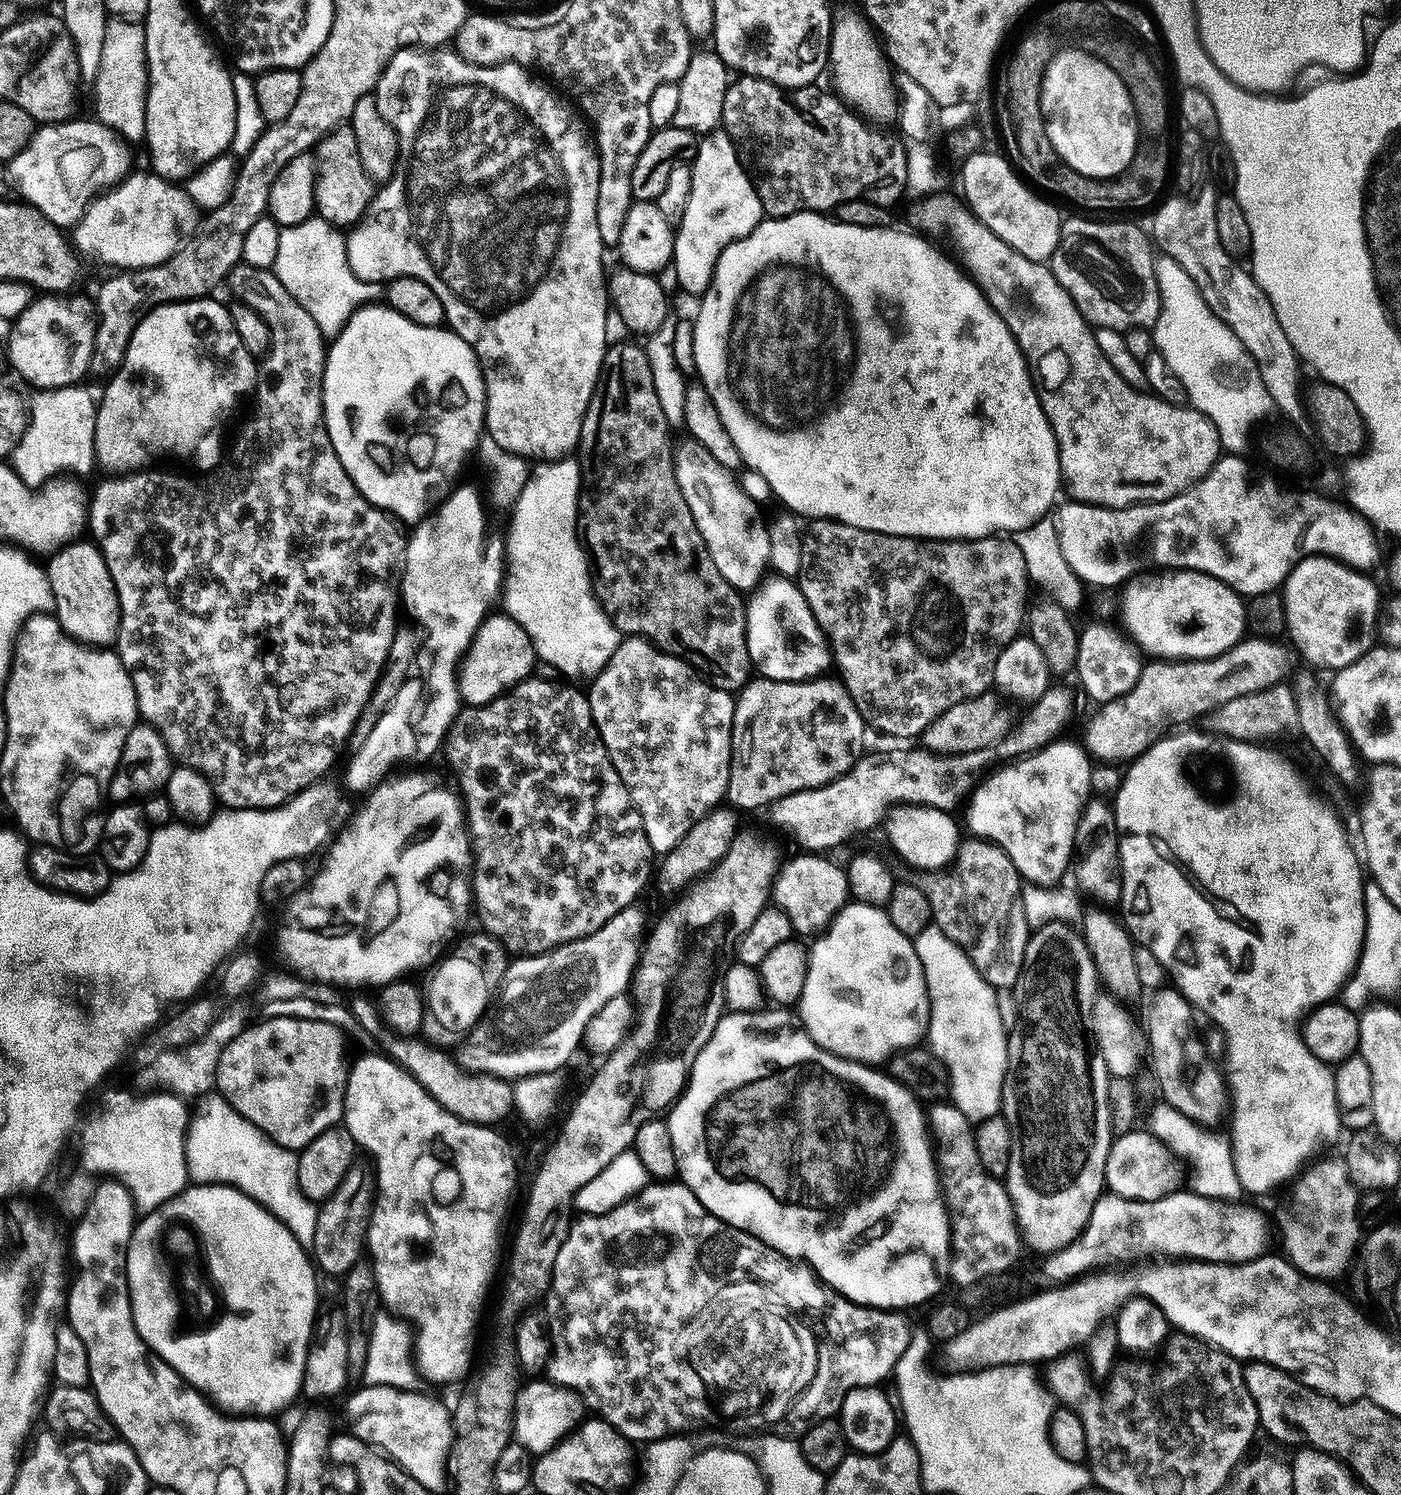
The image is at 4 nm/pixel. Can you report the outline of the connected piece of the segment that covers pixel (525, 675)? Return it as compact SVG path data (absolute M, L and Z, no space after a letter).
M489 614L485 618L482 626L476 632L476 636L472 639L471 646L468 647L468 655L464 657L458 669L460 699L468 706L479 706L497 700L515 684L521 684L524 680L529 679L533 675L532 667L538 664L536 651L526 634L526 630L522 630L522 626L518 626L518 622L514 622L514 618L510 618L507 614L496 615Z

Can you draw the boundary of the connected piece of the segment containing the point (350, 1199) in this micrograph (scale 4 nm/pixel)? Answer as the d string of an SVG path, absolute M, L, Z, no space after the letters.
M353 1163L352 1168L346 1170L346 1178L342 1178L338 1190L319 1205L310 1255L323 1275L325 1272L328 1276L343 1278L353 1266L361 1263L366 1252L368 1221L372 1218L372 1202L376 1199L376 1177L367 1163L360 1163Z

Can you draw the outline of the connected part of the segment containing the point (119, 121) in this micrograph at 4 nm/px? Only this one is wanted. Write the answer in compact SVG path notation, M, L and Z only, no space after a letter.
M109 19L106 26L106 42L102 42L102 62L98 62L94 87L96 87L95 119L110 130L114 130L125 142L143 141L148 93L143 23L135 20Z

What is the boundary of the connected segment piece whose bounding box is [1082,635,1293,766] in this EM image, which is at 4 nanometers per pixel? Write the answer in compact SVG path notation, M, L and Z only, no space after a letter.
M1249 635L1214 658L1156 658L1145 663L1141 667L1138 682L1134 682L1128 693L1095 709L1097 712L1093 714L1082 737L1085 752L1093 761L1107 762L1112 766L1123 765L1141 756L1169 730L1187 725L1184 724L1187 720L1195 716L1207 717L1218 706L1230 702L1230 698L1242 698L1242 694L1254 694L1281 683L1289 675L1288 667L1292 664L1293 653L1287 643L1280 643L1284 642L1276 638Z

